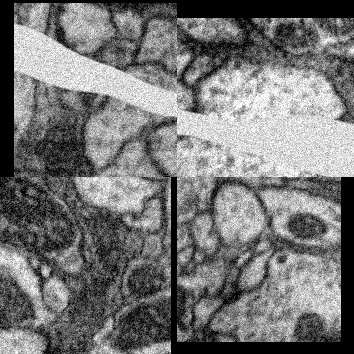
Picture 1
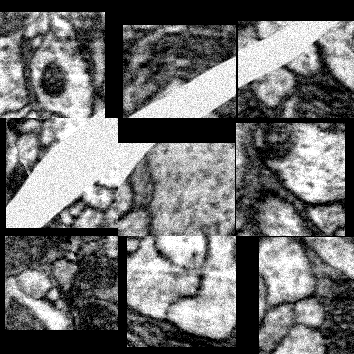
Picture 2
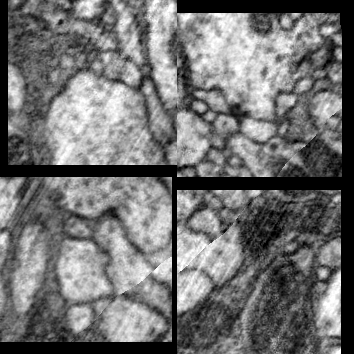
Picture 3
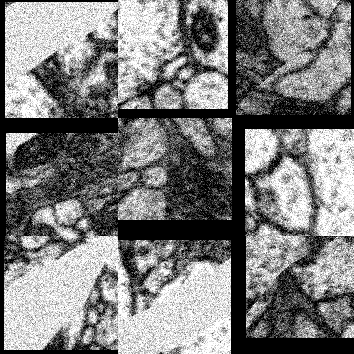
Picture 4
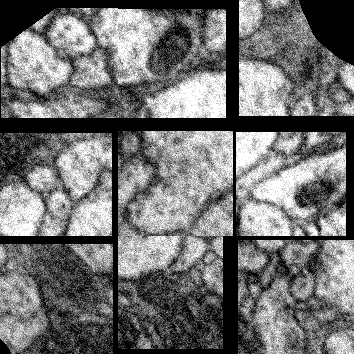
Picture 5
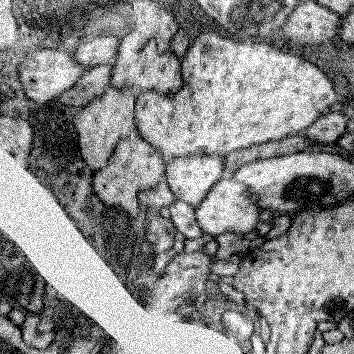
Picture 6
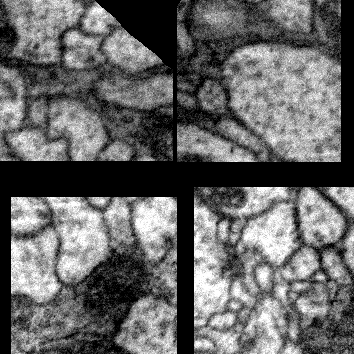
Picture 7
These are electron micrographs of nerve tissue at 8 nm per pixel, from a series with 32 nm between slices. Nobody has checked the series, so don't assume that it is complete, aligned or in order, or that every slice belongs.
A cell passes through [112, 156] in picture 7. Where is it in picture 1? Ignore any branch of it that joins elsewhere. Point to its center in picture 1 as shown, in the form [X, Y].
[128, 24]

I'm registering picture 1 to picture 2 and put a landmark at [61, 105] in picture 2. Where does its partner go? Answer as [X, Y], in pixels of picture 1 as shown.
[277, 215]

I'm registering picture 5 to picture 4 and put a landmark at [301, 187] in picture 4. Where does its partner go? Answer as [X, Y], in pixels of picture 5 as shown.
[218, 212]

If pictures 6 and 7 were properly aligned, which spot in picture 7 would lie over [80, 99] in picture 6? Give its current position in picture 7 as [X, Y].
[118, 235]

